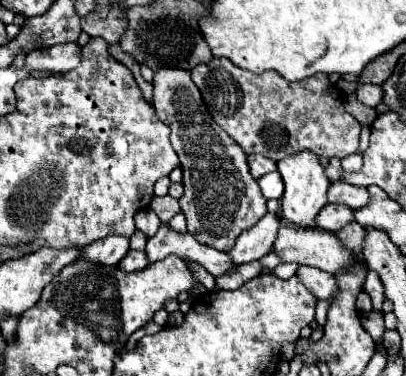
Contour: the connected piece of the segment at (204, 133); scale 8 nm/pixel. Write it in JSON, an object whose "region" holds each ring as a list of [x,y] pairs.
{"region":[[[159,69],[153,79],[153,107],[171,127],[171,145],[181,161],[185,193],[179,203],[187,217],[187,231],[213,249],[231,249],[235,239],[267,213],[267,199],[249,171],[245,151],[213,121],[189,71]]]}

